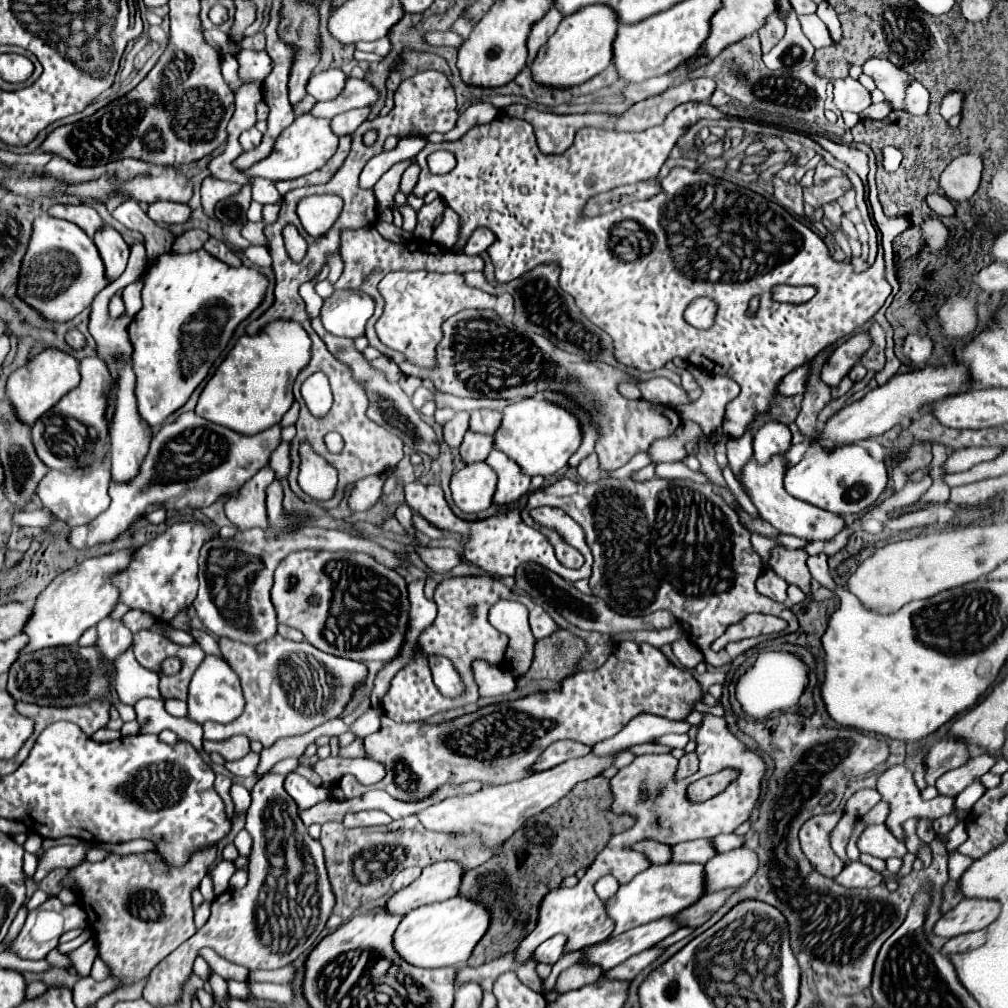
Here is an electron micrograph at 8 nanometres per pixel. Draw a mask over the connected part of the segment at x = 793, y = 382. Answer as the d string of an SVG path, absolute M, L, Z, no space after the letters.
M807 365L797 367L779 381L777 391L781 395L801 395L805 391L805 379L807 379Z

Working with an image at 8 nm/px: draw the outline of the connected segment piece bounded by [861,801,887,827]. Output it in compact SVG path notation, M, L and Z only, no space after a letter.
M879 801L879 803L877 803L867 815L863 815L861 819L871 827L871 825L879 825L879 823L883 823L885 817L887 817L887 803L885 803L885 801Z

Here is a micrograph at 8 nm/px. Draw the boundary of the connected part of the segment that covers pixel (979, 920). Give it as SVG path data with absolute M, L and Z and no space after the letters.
M961 899L957 907L941 915L933 931L937 937L957 937L961 933L981 931L999 915L1001 905L997 901L979 901L979 899Z

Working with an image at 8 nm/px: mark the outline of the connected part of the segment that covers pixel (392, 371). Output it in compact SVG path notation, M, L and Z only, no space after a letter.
M377 357L377 359L371 359L369 365L373 365L373 369L379 369L383 371L390 382L397 382L401 378L401 371L398 366L387 359L387 357Z

